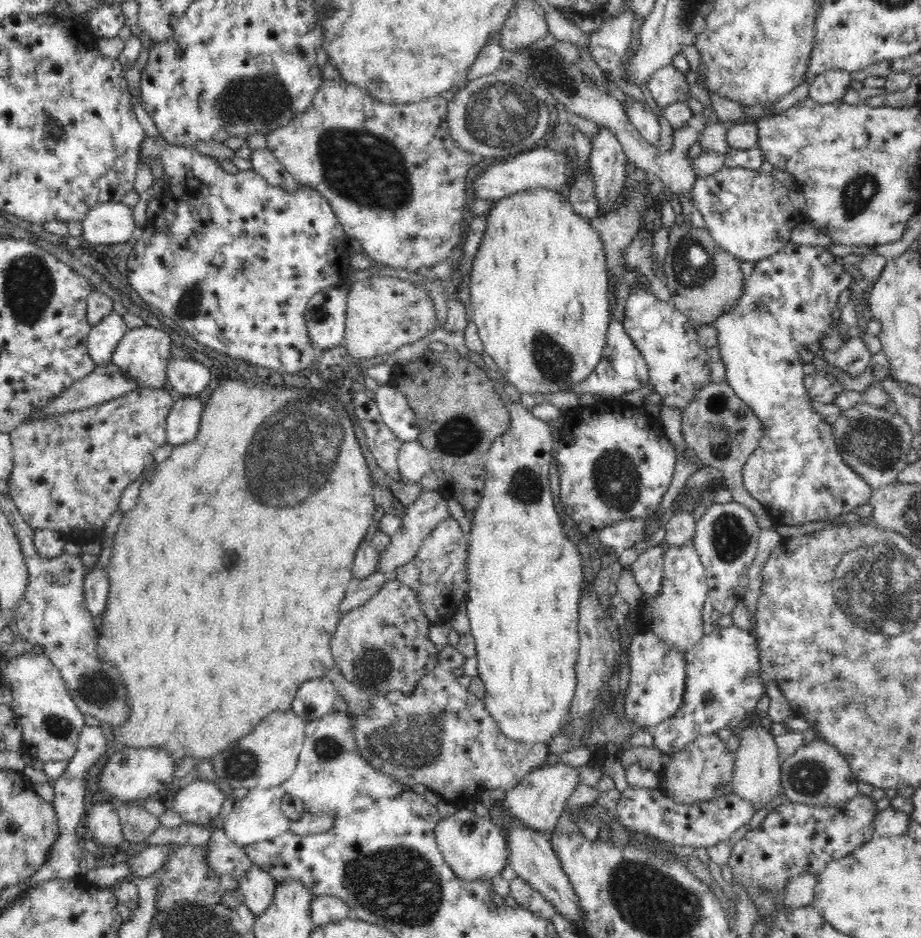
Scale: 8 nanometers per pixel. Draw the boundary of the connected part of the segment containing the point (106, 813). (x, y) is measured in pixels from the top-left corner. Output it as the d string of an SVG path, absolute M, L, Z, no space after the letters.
M109 800L94 804L86 812L87 827L92 839L101 847L118 846L123 839L120 818Z

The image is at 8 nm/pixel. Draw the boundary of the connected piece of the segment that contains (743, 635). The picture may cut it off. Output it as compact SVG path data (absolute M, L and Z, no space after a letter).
M715 624L710 634L705 634L685 652L685 684L681 708L652 730L654 748L668 758L682 753L684 746L698 737L744 724L756 710L758 702L767 697L767 688L759 677L757 642L751 631L734 624L730 627Z

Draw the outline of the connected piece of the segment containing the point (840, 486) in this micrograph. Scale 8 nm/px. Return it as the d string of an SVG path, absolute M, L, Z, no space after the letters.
M790 242L783 250L772 254L772 257L762 258L753 265L748 266L746 280L744 280L744 290L740 295L739 301L736 303L735 309L724 311L715 321L718 334L718 345L720 349L720 359L725 364L725 381L733 388L733 391L754 411L758 419L762 421L764 434L760 438L758 448L748 457L748 460L742 467L743 485L746 491L766 509L774 526L784 524L784 526L802 526L806 522L820 522L822 520L832 519L844 512L850 512L854 508L872 502L873 489L863 478L860 478L851 466L843 461L840 449L834 442L834 434L832 434L832 425L823 420L822 415L818 413L810 405L810 395L806 392L804 386L804 375L802 367L805 365L800 357L800 348L806 348L808 345L822 341L833 326L834 308L836 304L845 297L851 284L856 282L856 278L852 278L851 274L846 272L842 265L836 263L836 258L822 246L806 246L796 245Z

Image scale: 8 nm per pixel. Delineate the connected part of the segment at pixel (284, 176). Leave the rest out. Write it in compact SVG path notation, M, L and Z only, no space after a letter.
M267 147L263 149L254 149L251 156L253 170L270 186L277 186L286 192L298 190L300 184L294 179L292 174L286 170L286 167L272 154Z

